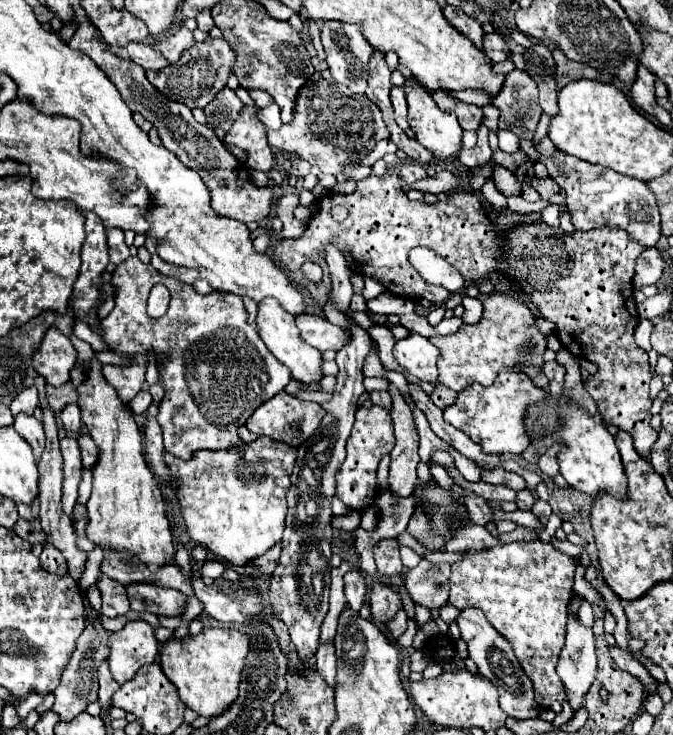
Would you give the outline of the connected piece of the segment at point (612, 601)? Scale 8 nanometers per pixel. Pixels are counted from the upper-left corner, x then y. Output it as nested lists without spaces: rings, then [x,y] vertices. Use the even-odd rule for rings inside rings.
[[[591,566],[589,570],[591,570],[591,572],[587,574],[589,582],[591,582],[593,588],[603,596],[603,600],[605,600],[605,604],[607,604],[607,610],[609,610],[609,612],[613,614],[613,618],[617,620],[617,636],[615,636],[615,640],[617,640],[617,644],[619,644],[623,650],[629,652],[629,648],[627,648],[629,636],[621,636],[621,634],[625,634],[625,628],[627,628],[627,626],[625,626],[627,620],[625,620],[625,612],[623,612],[623,606],[621,606],[621,598],[599,578],[595,566]]]

